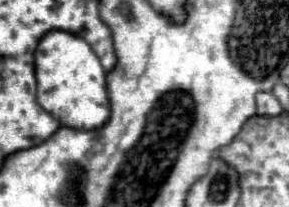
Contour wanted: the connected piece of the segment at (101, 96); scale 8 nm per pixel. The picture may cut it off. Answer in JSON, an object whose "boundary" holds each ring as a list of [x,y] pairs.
{"boundary":[[[61,30],[45,34],[35,50],[35,76],[39,106],[59,120],[61,126],[93,130],[101,128],[109,120],[107,74],[101,68],[97,54],[79,36]]]}

